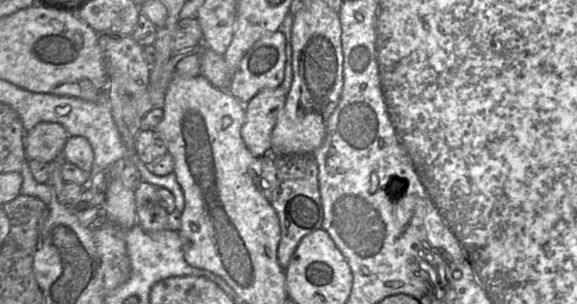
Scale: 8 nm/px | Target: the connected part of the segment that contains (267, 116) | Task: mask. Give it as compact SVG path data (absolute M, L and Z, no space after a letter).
M281 87L264 89L245 105L242 139L254 157L271 152L271 134L278 114L283 109L287 93Z

